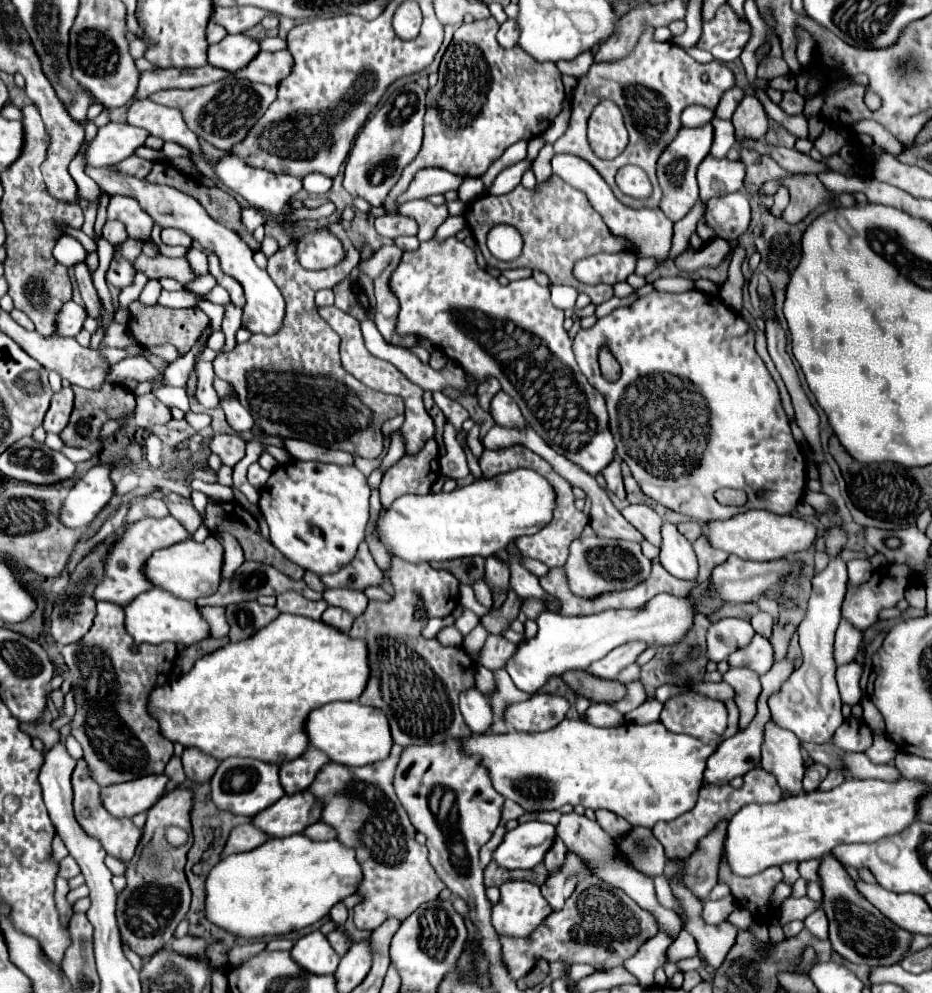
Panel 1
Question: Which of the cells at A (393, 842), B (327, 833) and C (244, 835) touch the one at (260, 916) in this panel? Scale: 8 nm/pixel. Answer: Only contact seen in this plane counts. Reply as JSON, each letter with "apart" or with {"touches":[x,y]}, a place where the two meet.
{"A":{"touches":[356,858]},"B":{"touches":[317,840]},"C":{"touches":[246,851]}}

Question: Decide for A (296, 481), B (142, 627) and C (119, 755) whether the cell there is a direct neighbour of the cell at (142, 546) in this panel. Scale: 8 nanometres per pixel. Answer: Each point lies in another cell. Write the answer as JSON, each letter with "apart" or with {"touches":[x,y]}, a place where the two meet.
{"A":"apart","B":{"touches":[138,595]},"C":{"touches":[110,601]}}

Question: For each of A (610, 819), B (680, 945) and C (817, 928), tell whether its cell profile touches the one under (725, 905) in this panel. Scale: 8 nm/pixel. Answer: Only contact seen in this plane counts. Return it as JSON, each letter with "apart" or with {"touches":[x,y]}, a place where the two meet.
{"A":"apart","B":"apart","C":"apart"}

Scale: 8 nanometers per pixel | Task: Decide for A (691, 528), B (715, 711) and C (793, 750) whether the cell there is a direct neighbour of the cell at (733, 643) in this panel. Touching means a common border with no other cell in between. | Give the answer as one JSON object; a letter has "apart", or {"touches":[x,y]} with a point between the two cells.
{"A":"apart","B":"apart","C":"apart"}

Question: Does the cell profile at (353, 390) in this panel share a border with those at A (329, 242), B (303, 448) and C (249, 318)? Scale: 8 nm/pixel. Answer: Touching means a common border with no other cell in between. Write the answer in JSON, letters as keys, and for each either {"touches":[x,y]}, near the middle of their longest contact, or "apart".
{"A":{"touches":[326,267]},"B":{"touches":[320,445]},"C":{"touches":[284,305]}}

